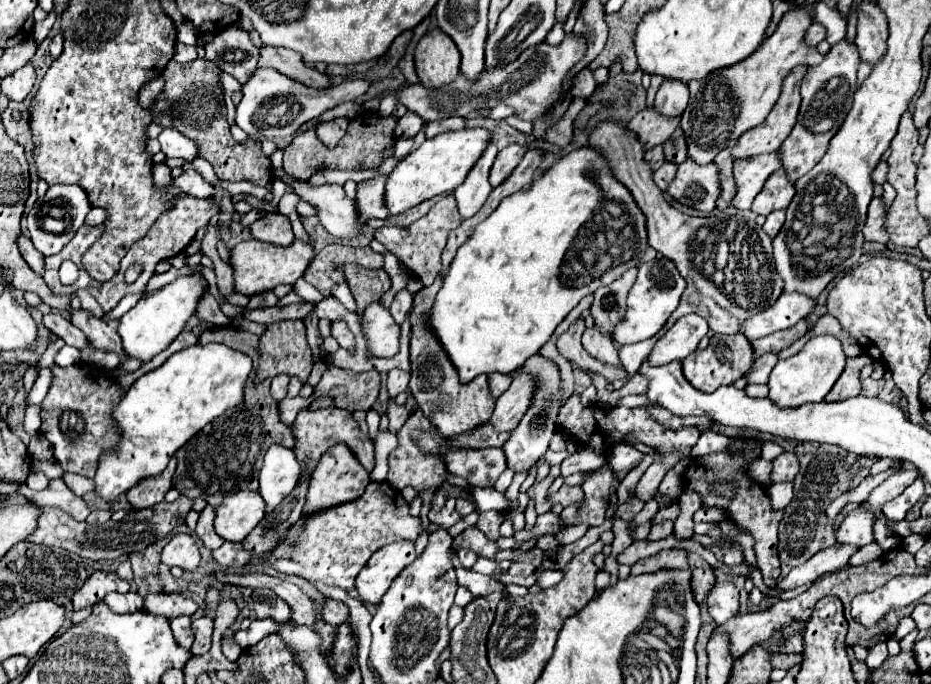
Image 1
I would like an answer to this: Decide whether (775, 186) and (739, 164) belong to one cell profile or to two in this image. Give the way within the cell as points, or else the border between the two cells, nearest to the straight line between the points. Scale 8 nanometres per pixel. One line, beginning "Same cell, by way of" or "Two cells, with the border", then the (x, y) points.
Two cells, with the border (751, 210), (754, 199), (757, 199), (758, 193), (765, 187), (770, 175), (773, 175), (774, 171), (783, 168)

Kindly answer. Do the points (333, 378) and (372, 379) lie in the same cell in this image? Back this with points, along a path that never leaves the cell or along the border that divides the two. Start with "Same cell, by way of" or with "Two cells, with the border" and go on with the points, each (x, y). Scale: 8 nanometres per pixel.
Same cell, by way of (352, 378)

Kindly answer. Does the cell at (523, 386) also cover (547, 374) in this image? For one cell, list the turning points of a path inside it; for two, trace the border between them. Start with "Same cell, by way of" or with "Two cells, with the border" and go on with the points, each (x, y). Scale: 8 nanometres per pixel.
Two cells, with the border (508, 433), (518, 426), (522, 417), (526, 414), (536, 390), (536, 377), (532, 373), (513, 374)

